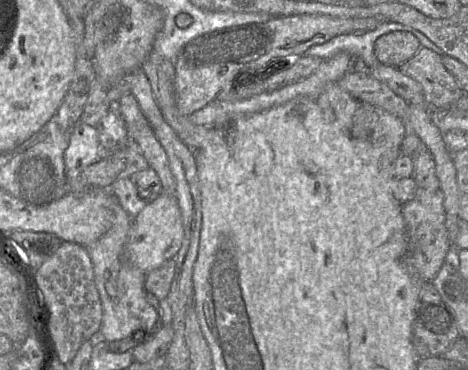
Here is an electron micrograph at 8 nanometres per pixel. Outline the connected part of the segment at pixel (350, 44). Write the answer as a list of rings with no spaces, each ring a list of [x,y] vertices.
[[[381,22],[374,30],[364,34],[341,34],[333,37],[325,43],[309,47],[306,56],[315,56],[321,59],[329,59],[340,52],[347,52],[349,55],[357,55],[362,58],[368,68],[378,63],[374,53],[374,44],[377,38],[392,31],[408,31],[414,34],[421,46],[429,48],[439,54],[445,52],[428,39],[420,31],[398,22]]]

